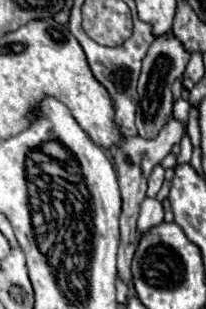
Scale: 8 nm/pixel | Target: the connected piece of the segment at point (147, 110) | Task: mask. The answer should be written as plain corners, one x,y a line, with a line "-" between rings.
173,33
161,35
153,41
149,47
143,67
141,67
141,79
137,83
137,93
139,93
139,105
135,111
135,125
137,125
137,135
143,139
155,139
161,127
167,123
171,109
173,109
173,97
171,97
171,85
175,79
179,79
187,67
189,53
183,49
179,39

